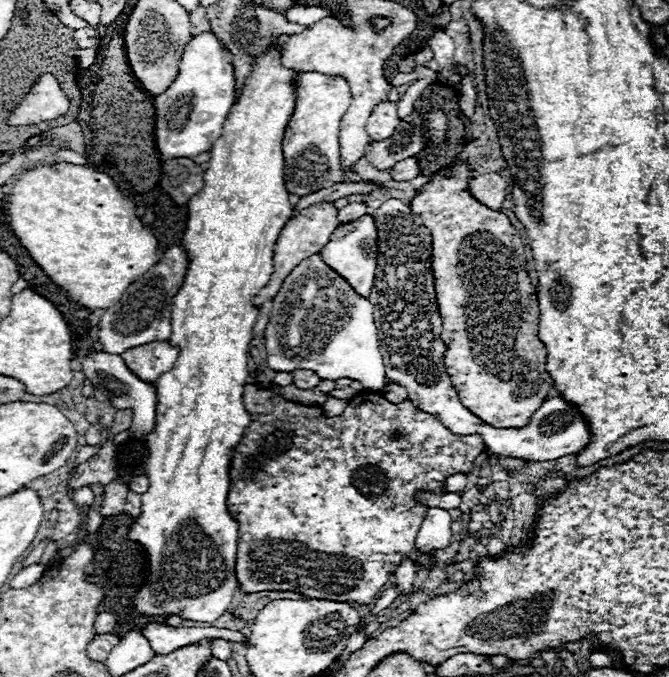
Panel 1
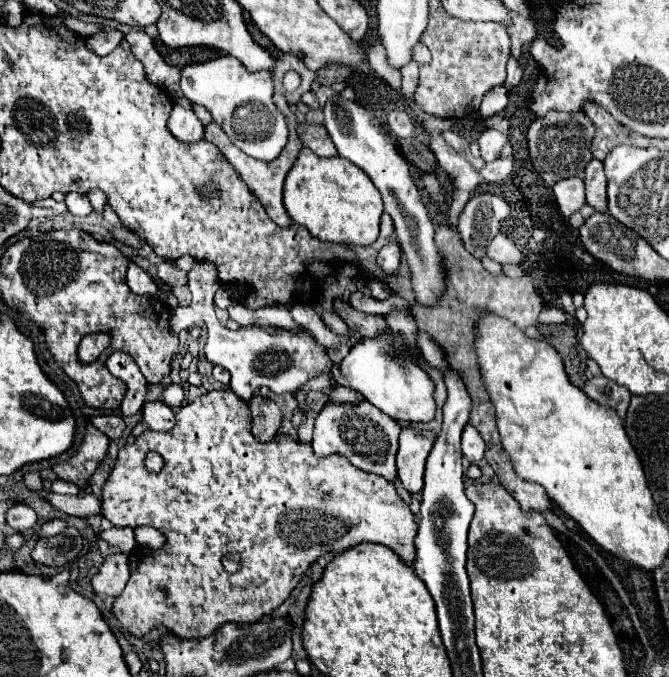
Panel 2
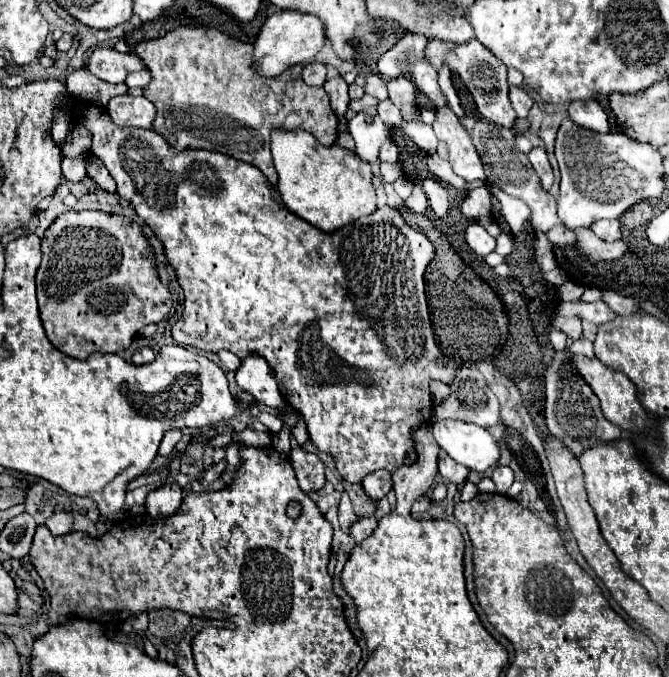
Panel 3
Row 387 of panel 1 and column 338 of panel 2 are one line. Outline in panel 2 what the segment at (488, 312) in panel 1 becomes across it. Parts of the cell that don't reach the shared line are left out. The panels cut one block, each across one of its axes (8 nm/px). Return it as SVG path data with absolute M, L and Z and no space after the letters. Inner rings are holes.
M222 388L222 390L212 390L204 396L198 396L194 402L184 404L178 408L176 412L176 426L170 432L154 432L154 430L146 430L144 434L140 434L134 444L124 446L118 454L116 460L116 468L110 472L108 482L104 484L104 504L102 504L102 516L108 518L114 526L154 526L160 532L164 532L166 536L166 544L160 550L152 550L152 548L136 548L130 554L130 580L122 592L122 596L118 596L114 600L114 616L120 620L120 624L132 634L132 636L140 636L140 632L148 632L154 626L164 626L170 632L174 632L178 638L182 640L197 639L198 637L210 636L212 632L216 632L222 624L226 622L234 622L234 624L252 624L262 620L264 616L270 616L288 596L290 592L298 586L298 582L302 580L304 572L308 570L308 566L312 562L316 562L320 556L328 554L328 552L344 552L348 546L356 546L360 542L378 542L388 546L394 554L400 556L400 560L404 564L414 564L416 558L416 548L414 548L414 538L416 538L416 530L418 524L414 520L414 514L410 512L408 504L398 496L396 488L392 482L388 482L386 478L378 476L378 474L366 474L364 470L354 468L344 456L332 454L326 458L318 458L312 450L310 442L300 442L294 440L288 434L276 434L274 440L270 440L268 444L262 444L258 440L252 438L250 434L250 424L252 424L252 414L248 410L248 404L244 400L240 400L240 396L236 396L230 388ZM146 452L158 452L164 458L164 468L158 474L150 474L144 468L144 456ZM230 552L236 552L240 556L240 570L230 574L226 572L226 568L222 566L222 558Z

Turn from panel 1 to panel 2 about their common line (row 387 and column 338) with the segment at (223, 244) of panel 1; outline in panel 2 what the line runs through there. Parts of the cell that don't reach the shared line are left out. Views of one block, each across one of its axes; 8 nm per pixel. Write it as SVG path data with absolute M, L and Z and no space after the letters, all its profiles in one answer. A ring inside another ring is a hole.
M302 148L284 182L284 206L290 218L322 242L368 246L378 238L382 198L374 182L342 156L320 158Z

